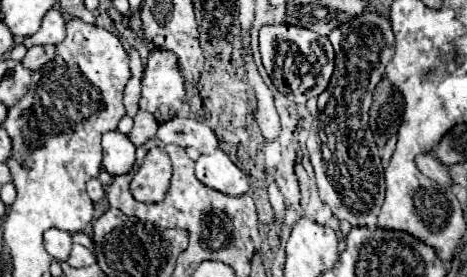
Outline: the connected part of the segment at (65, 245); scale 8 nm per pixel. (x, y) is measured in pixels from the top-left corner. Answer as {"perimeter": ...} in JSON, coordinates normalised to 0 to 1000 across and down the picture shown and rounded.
{"perimeter":[[[131,827],[96,834],[96,899],[122,942],[143,942],[152,913],[152,848]]]}

